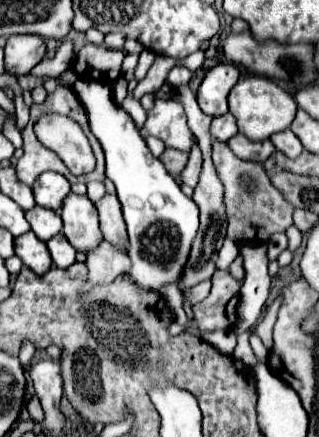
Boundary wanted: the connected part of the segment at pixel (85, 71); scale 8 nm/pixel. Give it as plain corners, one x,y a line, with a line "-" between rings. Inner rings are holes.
86,43
78,51
72,69
82,79
94,79
100,83
114,83
120,77
122,61
124,61
122,51
114,51
104,45

